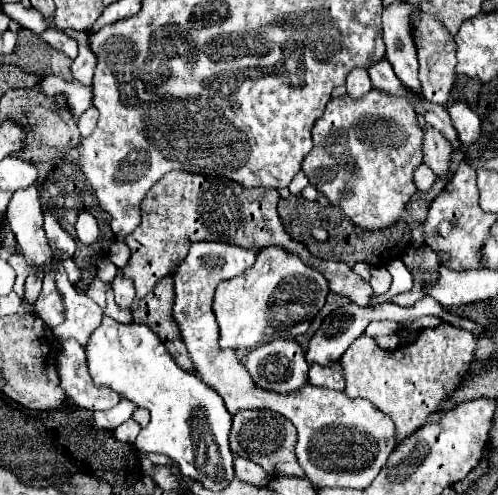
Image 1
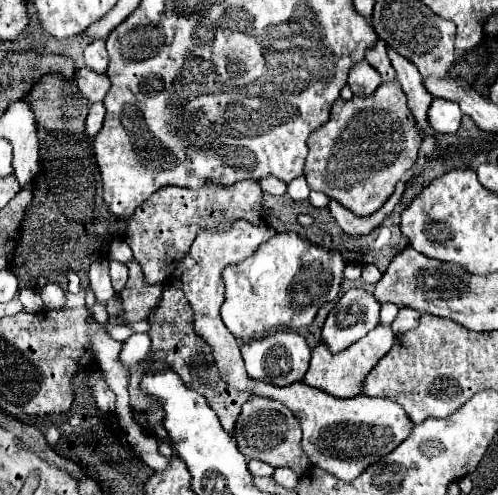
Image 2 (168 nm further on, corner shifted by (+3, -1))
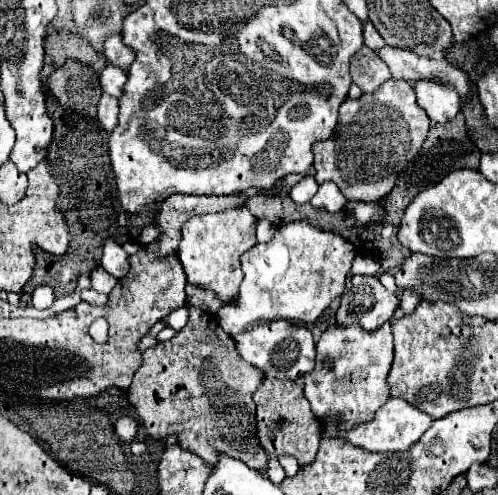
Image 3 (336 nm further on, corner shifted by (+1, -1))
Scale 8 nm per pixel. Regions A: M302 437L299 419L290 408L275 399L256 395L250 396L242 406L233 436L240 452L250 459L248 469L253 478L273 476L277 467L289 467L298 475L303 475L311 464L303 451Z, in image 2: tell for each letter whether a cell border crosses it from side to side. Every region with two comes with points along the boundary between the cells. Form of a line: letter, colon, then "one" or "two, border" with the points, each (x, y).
A: two, border (250, 459), (257, 458), (275, 467)

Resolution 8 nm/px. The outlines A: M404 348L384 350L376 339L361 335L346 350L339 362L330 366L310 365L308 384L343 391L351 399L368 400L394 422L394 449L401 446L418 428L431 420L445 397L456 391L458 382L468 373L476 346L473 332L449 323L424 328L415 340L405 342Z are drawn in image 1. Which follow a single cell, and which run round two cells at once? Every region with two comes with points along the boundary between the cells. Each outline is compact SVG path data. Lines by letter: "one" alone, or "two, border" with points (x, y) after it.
A: two, border (339, 361), (344, 379), (343, 390)

